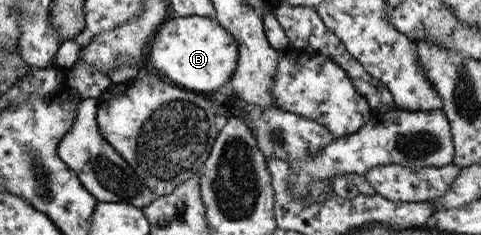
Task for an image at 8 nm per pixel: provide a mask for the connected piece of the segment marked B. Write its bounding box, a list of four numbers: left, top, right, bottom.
[150,16,238,90]

